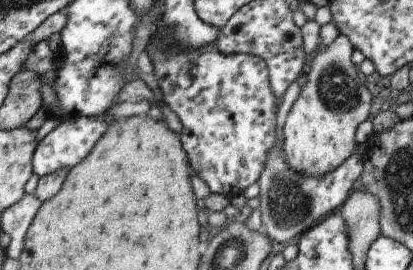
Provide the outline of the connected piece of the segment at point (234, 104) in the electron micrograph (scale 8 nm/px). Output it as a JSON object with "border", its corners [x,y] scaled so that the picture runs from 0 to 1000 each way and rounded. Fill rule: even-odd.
{"border":[[[385,152],[368,167],[361,156],[351,178],[351,196],[361,215],[370,278],[380,300],[380,322],[390,337],[390,370],[433,441],[438,456],[438,493],[433,493],[433,515],[438,515],[438,544],[443,559],[453,567],[453,589],[458,589],[460,626],[470,633],[472,648],[501,685],[513,715],[540,715],[550,733],[562,733],[574,722],[586,722],[588,700],[603,693],[608,678],[620,670],[630,630],[637,626],[644,600],[646,570],[654,548],[663,537],[663,474],[666,474],[666,419],[668,419],[668,359],[654,326],[654,300],[649,296],[649,256],[642,230],[632,215],[622,215],[613,200],[550,200],[535,196],[516,167],[496,170],[489,178],[472,178],[470,185],[414,185],[412,200],[402,200],[400,185],[390,185],[385,174]]]}

